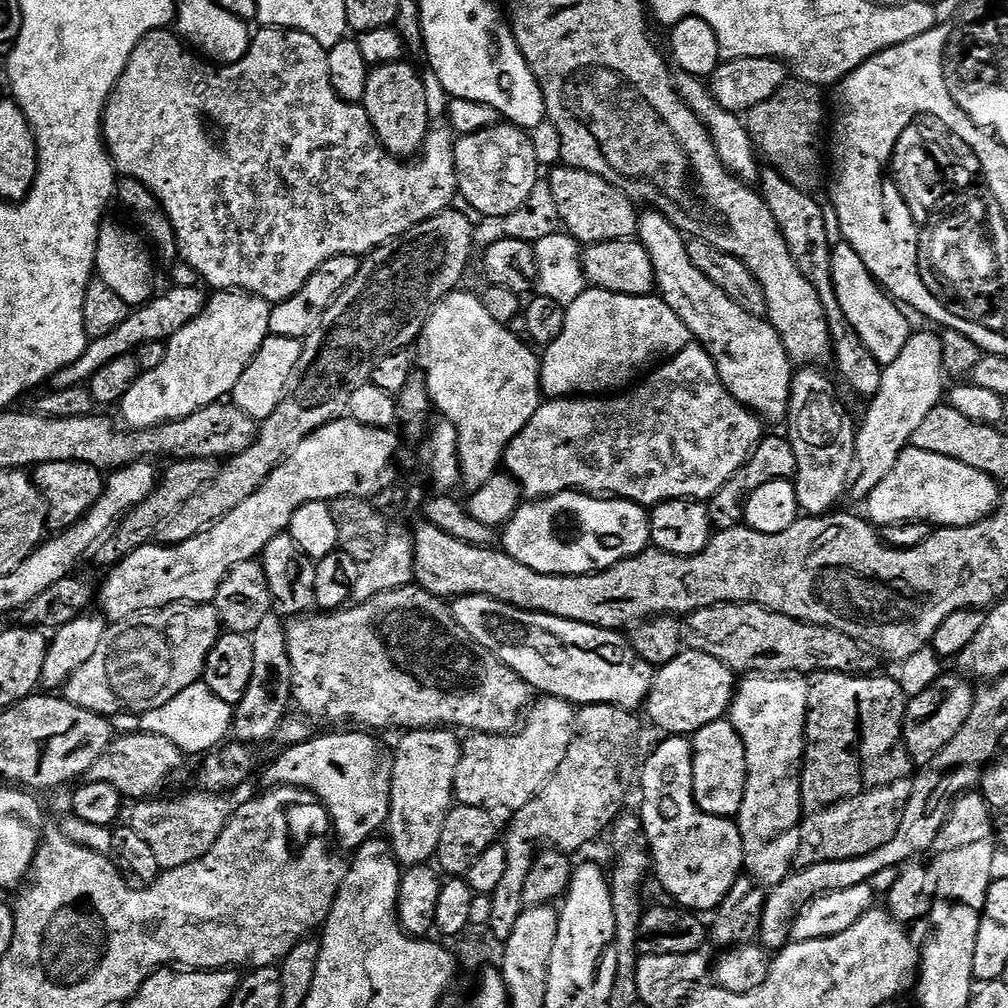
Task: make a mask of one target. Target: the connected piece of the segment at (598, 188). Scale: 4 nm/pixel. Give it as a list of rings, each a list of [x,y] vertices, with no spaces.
[[[556,166],[547,177],[550,190],[554,190],[554,203],[558,205],[560,223],[568,235],[580,241],[581,245],[601,244],[611,240],[630,240],[638,232],[638,208],[622,190],[618,190],[606,178],[593,172]]]

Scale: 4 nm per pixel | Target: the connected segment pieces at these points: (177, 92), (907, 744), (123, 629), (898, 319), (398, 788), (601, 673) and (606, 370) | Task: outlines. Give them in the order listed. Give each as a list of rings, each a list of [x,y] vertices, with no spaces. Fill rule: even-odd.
[[[264,26],[259,29],[251,37],[249,50],[241,61],[233,64],[217,66],[215,63],[209,62],[207,59],[201,58],[195,51],[186,47],[184,40],[180,38],[175,31],[161,30],[152,32],[146,38],[142,38],[142,42],[138,42],[138,46],[134,50],[134,54],[130,54],[130,62],[126,62],[126,70],[122,74],[122,78],[118,78],[116,88],[112,91],[112,97],[108,100],[108,104],[104,108],[104,145],[108,148],[108,154],[112,158],[116,171],[121,177],[129,180],[137,180],[142,182],[142,186],[146,186],[156,196],[156,200],[164,208],[164,213],[170,218],[173,230],[176,231],[176,246],[178,256],[193,267],[200,276],[201,281],[205,285],[207,283],[212,290],[239,290],[242,292],[250,292],[254,296],[260,296],[269,304],[281,304],[286,298],[290,298],[294,294],[298,294],[298,290],[302,290],[302,286],[306,286],[306,282],[318,270],[318,266],[322,266],[322,262],[330,262],[330,258],[335,256],[359,256],[373,252],[378,246],[382,246],[391,240],[399,240],[402,234],[406,234],[406,230],[410,230],[414,226],[418,226],[423,220],[434,218],[440,212],[445,211],[449,207],[448,204],[452,199],[457,199],[457,183],[455,172],[455,144],[458,139],[457,133],[451,127],[444,128],[433,127],[429,131],[428,137],[424,140],[422,151],[411,162],[405,162],[403,159],[388,155],[388,151],[380,144],[380,140],[376,137],[374,126],[370,122],[370,118],[366,114],[363,103],[351,104],[349,100],[343,100],[336,94],[334,86],[330,82],[330,70],[328,69],[328,49],[322,47],[314,38],[310,38],[310,34],[299,32],[298,30],[288,28],[278,28],[275,26]]]
[[[940,675],[930,687],[922,690],[922,694],[907,701],[904,709],[904,747],[908,749],[913,765],[929,764],[940,753],[942,746],[946,746],[946,742],[950,742],[950,738],[962,730],[962,722],[970,718],[974,699],[973,685],[963,675],[955,675]]]
[[[211,603],[207,604],[167,604],[165,608],[155,608],[154,610],[146,610],[134,614],[130,618],[122,618],[115,622],[109,623],[105,627],[102,634],[102,642],[98,642],[98,647],[95,648],[94,654],[90,654],[90,658],[86,658],[86,662],[82,662],[82,666],[78,666],[73,674],[62,685],[62,695],[65,700],[70,701],[74,706],[82,706],[91,712],[97,712],[100,716],[105,718],[112,717],[118,714],[122,709],[132,713],[143,713],[149,708],[155,708],[158,704],[165,704],[177,696],[182,690],[186,690],[186,686],[197,683],[201,679],[204,663],[216,639],[222,635],[222,625],[220,623],[220,616],[217,615],[215,607]]]
[[[841,243],[833,247],[830,270],[842,314],[846,314],[850,326],[858,330],[858,338],[862,338],[866,350],[874,354],[876,361],[882,366],[889,364],[901,353],[902,346],[914,331],[913,325],[908,325],[908,320],[904,317],[905,309],[881,288],[850,245]]]
[[[440,726],[408,730],[397,742],[396,753],[393,756],[391,753],[392,785],[386,839],[401,865],[428,864],[436,855],[440,827],[454,806],[452,787],[462,747],[461,737],[455,735],[459,736]]]
[[[488,595],[457,596],[450,607],[458,626],[475,644],[506,662],[537,693],[557,696],[573,706],[613,704],[629,710],[639,709],[648,696],[653,665],[632,649],[631,639],[623,631],[527,612]]]
[[[585,287],[583,294],[573,304],[567,305],[562,334],[558,334],[558,338],[543,349],[540,391],[548,398],[576,398],[581,394],[608,394],[623,389],[633,383],[632,376],[639,377],[649,366],[678,355],[692,339],[682,318],[678,318],[678,314],[674,314],[674,310],[670,310],[668,303],[659,295],[627,296]]]

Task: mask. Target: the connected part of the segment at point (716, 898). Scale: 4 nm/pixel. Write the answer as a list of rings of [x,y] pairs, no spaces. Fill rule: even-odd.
[[[669,735],[664,738],[664,741],[649,754],[644,760],[644,769],[640,772],[640,808],[638,807],[638,815],[642,826],[644,827],[644,833],[648,839],[648,850],[650,853],[650,864],[654,869],[654,878],[656,874],[656,880],[664,887],[664,892],[668,896],[673,896],[675,903],[681,908],[687,908],[697,914],[705,914],[704,912],[711,913],[716,910],[719,905],[730,893],[731,887],[734,886],[737,879],[742,876],[745,871],[744,866],[744,847],[742,846],[742,834],[740,833],[739,823],[735,819],[726,816],[711,816],[706,814],[696,805],[696,799],[692,793],[692,741],[691,739],[683,736]]]

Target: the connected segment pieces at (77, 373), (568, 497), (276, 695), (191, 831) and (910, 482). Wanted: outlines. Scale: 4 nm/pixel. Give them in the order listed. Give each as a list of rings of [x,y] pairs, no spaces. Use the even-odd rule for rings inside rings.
[[[172,286],[169,289],[169,292],[154,295],[147,304],[133,307],[128,313],[126,322],[122,322],[118,330],[106,334],[106,338],[91,341],[82,358],[78,358],[76,362],[70,362],[68,366],[51,376],[51,387],[58,391],[65,391],[70,387],[87,385],[94,378],[94,374],[98,374],[106,365],[131,357],[136,349],[146,342],[167,342],[174,334],[178,334],[178,330],[182,330],[182,326],[194,322],[194,318],[198,318],[198,314],[205,306],[205,293],[202,294],[199,287]]]
[[[575,490],[555,492],[553,496],[532,498],[521,503],[520,509],[508,519],[502,529],[502,548],[510,554],[510,558],[518,558],[522,566],[530,566],[530,570],[538,574],[588,576],[645,551],[650,544],[648,517],[645,505],[636,504],[632,500],[605,498],[600,494]]]
[[[270,612],[262,618],[255,630],[249,635],[251,642],[251,654],[253,657],[253,669],[251,670],[250,682],[247,683],[246,692],[242,698],[233,707],[232,727],[233,737],[241,743],[255,744],[262,740],[269,740],[275,735],[280,727],[280,723],[287,715],[288,704],[290,706],[291,689],[292,689],[292,667],[289,662],[288,647],[285,642],[286,630],[281,617],[274,612]]]
[[[195,791],[188,792],[185,796],[176,796],[173,800],[145,798],[127,805],[127,827],[132,828],[134,834],[138,834],[142,842],[146,842],[146,846],[150,846],[161,870],[186,865],[204,855],[228,821],[229,809],[224,809],[224,804],[220,801],[223,799],[217,793]]]
[[[911,446],[904,449],[892,469],[878,483],[871,485],[869,492],[872,493],[862,512],[873,525],[923,520],[929,525],[945,528],[961,528],[988,516],[1002,495],[997,481],[982,474],[982,470]]]

